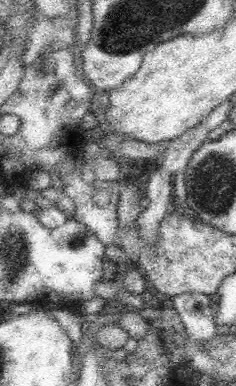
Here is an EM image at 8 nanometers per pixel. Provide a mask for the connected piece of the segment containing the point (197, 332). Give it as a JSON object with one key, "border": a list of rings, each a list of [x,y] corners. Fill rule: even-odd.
{"border":[[[184,292],[171,297],[171,300],[184,324],[188,341],[203,343],[216,334],[216,312],[210,307],[208,295]]]}

